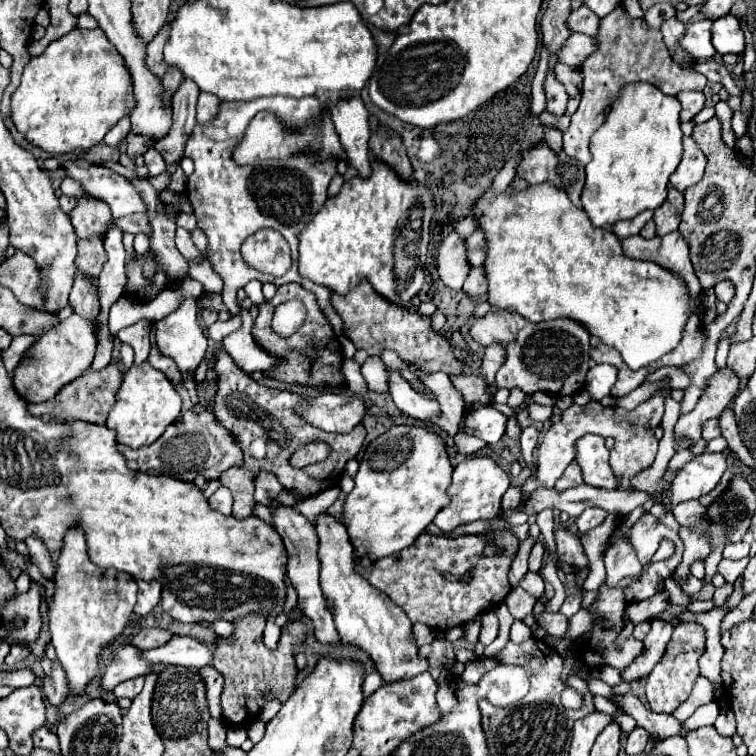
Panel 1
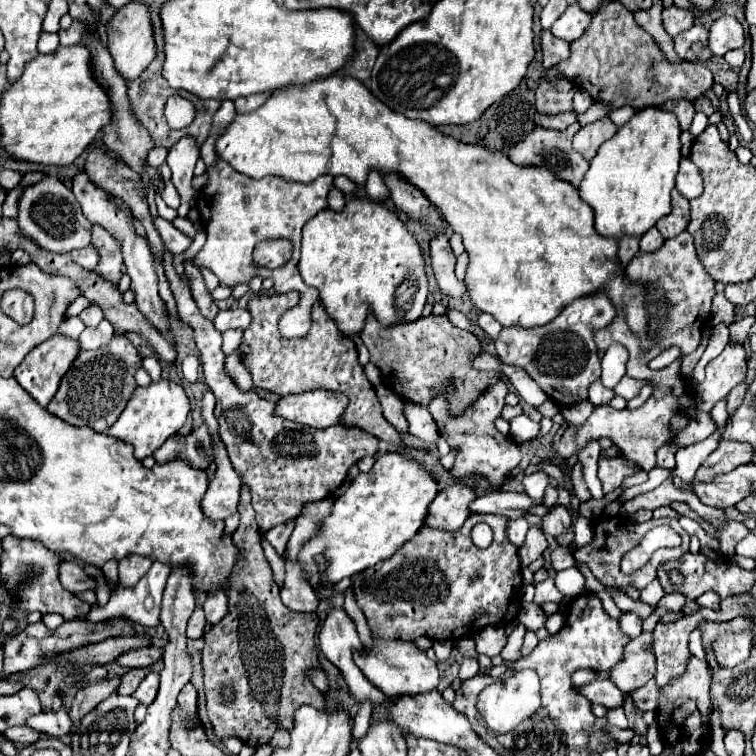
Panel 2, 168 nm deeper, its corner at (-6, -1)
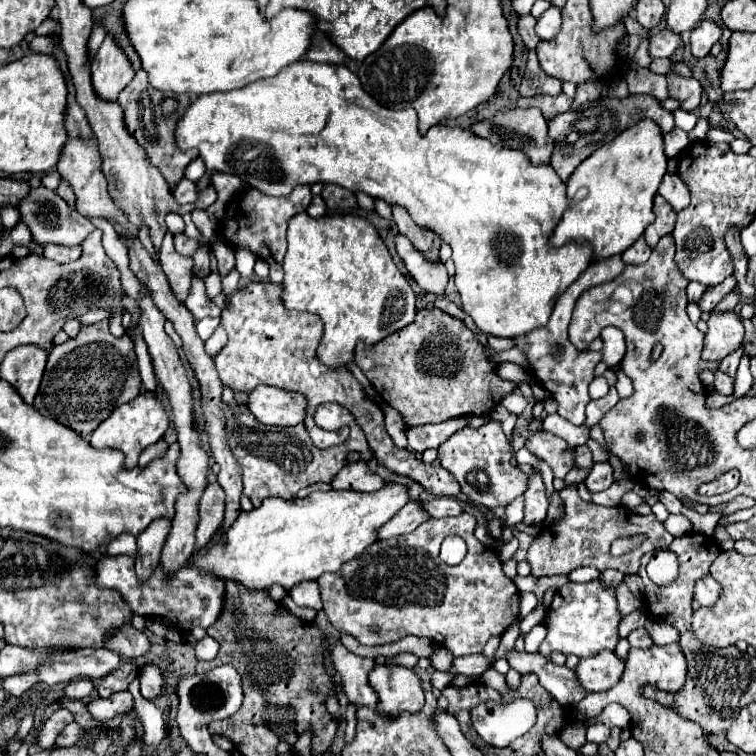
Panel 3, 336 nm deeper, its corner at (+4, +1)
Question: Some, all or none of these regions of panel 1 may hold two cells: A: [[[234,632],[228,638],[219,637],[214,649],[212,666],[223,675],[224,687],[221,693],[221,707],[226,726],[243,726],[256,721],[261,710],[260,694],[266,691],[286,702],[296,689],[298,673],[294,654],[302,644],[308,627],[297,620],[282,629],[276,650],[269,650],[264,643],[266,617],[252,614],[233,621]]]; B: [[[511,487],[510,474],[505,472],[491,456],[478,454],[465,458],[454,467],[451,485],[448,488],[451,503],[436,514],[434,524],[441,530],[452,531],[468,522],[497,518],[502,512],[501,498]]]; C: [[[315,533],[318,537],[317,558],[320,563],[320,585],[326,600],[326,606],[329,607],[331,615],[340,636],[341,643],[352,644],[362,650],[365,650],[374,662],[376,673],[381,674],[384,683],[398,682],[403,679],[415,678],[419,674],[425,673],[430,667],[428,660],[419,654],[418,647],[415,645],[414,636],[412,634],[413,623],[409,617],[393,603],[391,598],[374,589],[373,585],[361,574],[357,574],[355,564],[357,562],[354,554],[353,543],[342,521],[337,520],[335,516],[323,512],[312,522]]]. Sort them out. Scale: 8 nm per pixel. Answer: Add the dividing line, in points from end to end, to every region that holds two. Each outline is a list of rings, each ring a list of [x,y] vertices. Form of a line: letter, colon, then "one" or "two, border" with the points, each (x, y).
A: one
B: one
C: one

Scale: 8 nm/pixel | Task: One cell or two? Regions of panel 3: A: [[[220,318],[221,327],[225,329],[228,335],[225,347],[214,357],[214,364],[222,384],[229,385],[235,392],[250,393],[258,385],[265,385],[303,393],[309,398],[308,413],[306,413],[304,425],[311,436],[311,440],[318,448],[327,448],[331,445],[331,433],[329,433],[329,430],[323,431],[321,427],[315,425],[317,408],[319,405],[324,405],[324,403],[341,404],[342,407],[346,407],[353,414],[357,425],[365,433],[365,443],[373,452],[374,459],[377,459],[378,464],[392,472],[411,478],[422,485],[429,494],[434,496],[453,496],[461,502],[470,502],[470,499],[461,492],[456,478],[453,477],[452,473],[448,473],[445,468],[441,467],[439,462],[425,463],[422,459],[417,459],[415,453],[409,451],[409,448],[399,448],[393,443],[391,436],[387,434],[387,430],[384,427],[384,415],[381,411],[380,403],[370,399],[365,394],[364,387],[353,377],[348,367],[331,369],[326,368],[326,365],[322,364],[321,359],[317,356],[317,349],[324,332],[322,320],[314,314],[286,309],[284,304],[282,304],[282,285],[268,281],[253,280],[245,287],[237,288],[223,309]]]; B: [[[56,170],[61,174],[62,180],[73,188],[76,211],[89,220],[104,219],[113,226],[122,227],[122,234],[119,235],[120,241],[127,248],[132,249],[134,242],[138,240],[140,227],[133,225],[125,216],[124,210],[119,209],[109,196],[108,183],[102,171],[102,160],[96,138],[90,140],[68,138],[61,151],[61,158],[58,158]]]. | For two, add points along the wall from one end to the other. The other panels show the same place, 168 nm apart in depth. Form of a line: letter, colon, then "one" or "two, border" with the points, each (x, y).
A: one
B: one

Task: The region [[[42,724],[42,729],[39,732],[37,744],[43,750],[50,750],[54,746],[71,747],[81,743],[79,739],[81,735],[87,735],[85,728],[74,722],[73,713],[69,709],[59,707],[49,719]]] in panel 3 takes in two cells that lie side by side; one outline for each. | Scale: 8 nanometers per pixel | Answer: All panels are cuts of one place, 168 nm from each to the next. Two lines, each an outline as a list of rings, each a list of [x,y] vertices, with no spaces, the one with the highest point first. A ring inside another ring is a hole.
[[[59,707],[49,719],[42,724],[42,729],[39,732],[37,744],[43,750],[50,750],[55,746],[57,735],[63,732],[63,728],[69,723],[74,723],[73,713],[69,709]]]
[[[77,722],[69,723],[63,728],[63,732],[57,735],[55,746],[57,747],[71,747],[75,744],[81,743],[82,739],[79,739],[81,735],[87,735],[85,728],[78,725]]]

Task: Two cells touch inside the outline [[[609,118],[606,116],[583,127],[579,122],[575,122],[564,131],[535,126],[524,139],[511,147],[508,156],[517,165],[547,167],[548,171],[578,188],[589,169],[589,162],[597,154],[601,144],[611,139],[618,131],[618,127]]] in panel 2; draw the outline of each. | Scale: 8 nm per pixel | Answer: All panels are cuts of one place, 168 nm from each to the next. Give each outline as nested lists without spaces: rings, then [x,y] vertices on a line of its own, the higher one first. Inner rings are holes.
[[[606,116],[590,125],[581,126],[573,138],[573,148],[588,162],[597,154],[601,144],[611,139],[618,131],[618,127],[609,118]]]
[[[579,122],[569,125],[564,131],[535,126],[524,139],[511,147],[508,156],[517,165],[547,167],[548,171],[560,176],[563,181],[571,183],[573,187],[578,188],[589,169],[589,162],[578,151],[575,151],[572,145],[573,138],[579,132],[579,129],[581,129]]]

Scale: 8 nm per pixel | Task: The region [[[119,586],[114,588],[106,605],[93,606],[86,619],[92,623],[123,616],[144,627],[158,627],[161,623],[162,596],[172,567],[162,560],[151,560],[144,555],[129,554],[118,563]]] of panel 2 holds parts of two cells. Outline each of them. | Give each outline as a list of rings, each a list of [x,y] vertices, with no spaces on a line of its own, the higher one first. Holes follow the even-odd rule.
[[[129,554],[118,563],[119,585],[135,586],[139,579],[149,571],[152,560],[144,555]]]
[[[152,560],[152,565],[139,579],[135,586],[123,587],[117,586],[112,590],[111,599],[107,601],[106,605],[93,606],[86,619],[92,623],[107,621],[113,617],[123,616],[132,623],[143,625],[144,627],[158,627],[161,623],[160,614],[162,609],[162,596],[164,587],[167,584],[168,575],[171,573],[172,567],[162,560]]]

